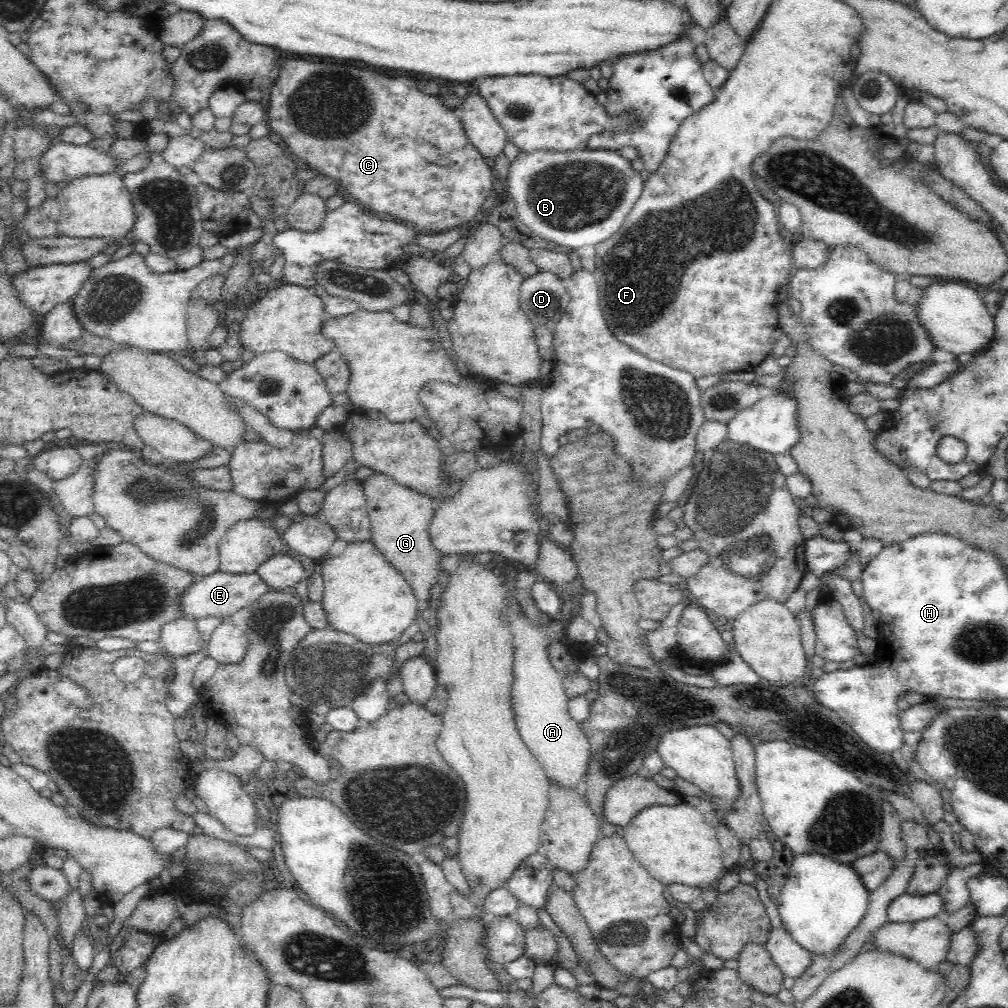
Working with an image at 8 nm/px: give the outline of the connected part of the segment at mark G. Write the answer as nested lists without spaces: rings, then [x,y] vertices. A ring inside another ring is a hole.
[[[378,472],[366,477],[361,482],[361,487],[369,512],[374,547],[400,573],[402,579],[414,592],[416,599],[428,601],[432,585],[441,583],[445,579],[445,573],[439,571],[441,557],[442,560],[449,560],[448,557],[434,551],[432,543],[428,541],[428,526],[436,507],[432,503],[432,497],[428,493],[420,493],[398,484],[391,476]]]

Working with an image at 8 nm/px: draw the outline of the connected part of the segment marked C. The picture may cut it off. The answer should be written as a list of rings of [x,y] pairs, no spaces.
[[[288,58],[279,72],[280,76],[271,84],[268,94],[268,110],[264,119],[271,135],[287,149],[298,164],[303,162],[306,168],[316,172],[317,175],[323,175],[338,183],[344,188],[344,192],[350,198],[358,200],[366,211],[395,218],[412,225],[419,231],[433,234],[446,232],[456,226],[466,224],[474,219],[479,210],[484,209],[486,196],[493,188],[495,180],[498,180],[494,175],[492,165],[482,158],[482,155],[468,142],[459,114],[442,107],[437,96],[422,94],[408,76],[390,76],[372,68],[358,68],[354,64],[348,66],[348,64],[338,64],[338,62],[332,62],[332,64],[310,62],[302,58]]]

